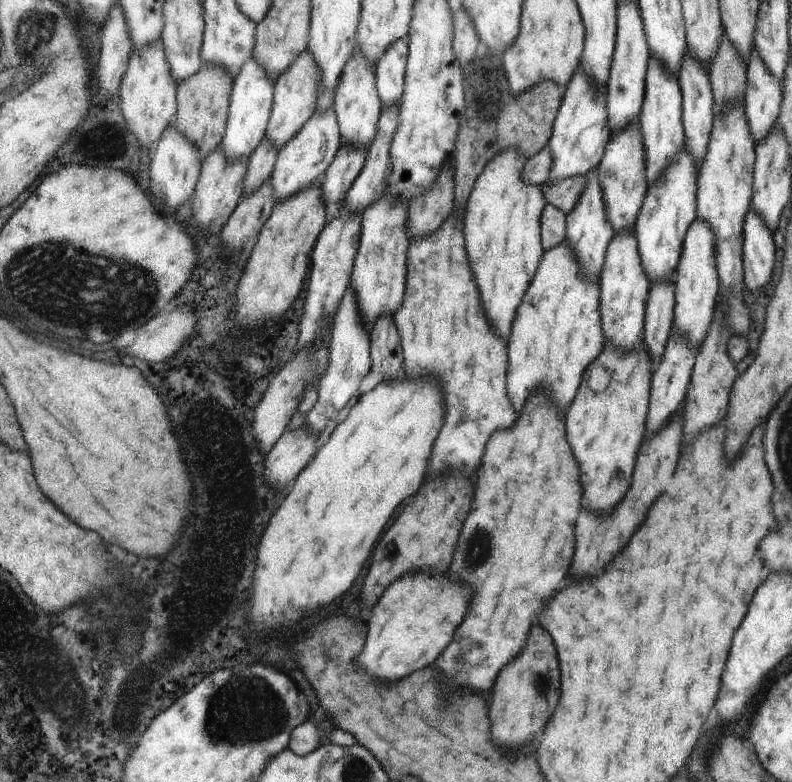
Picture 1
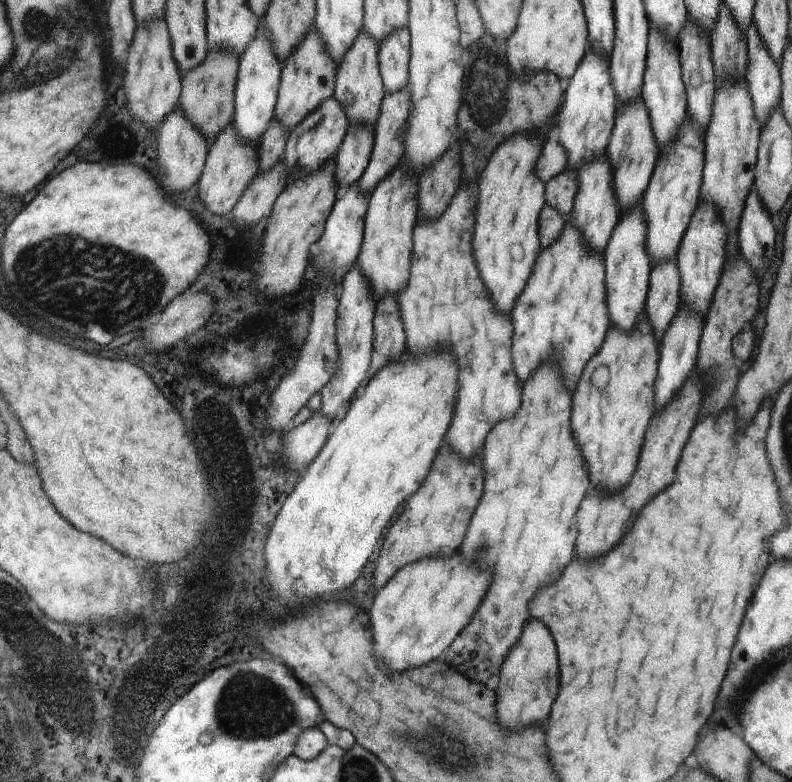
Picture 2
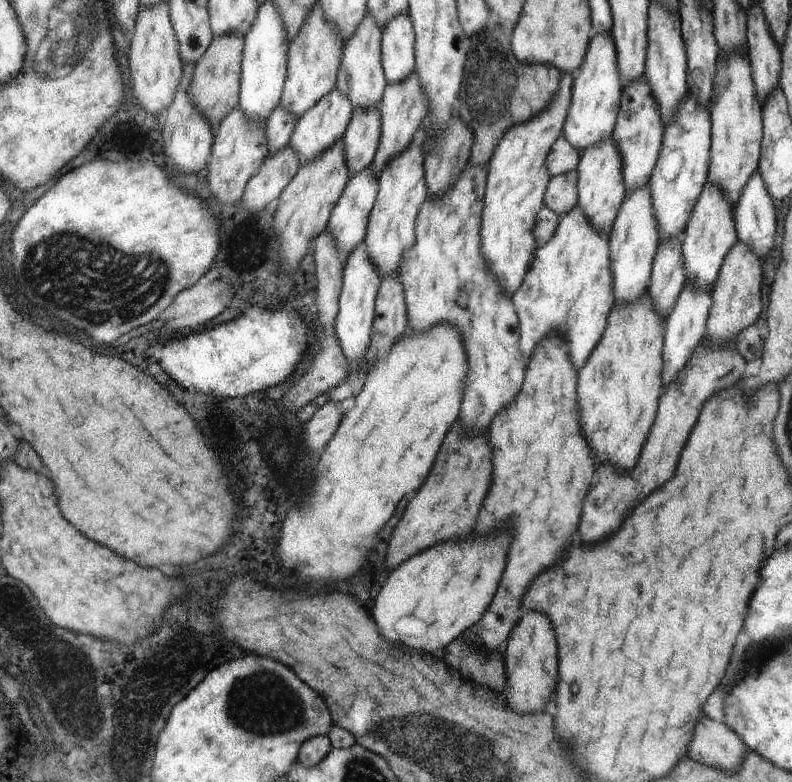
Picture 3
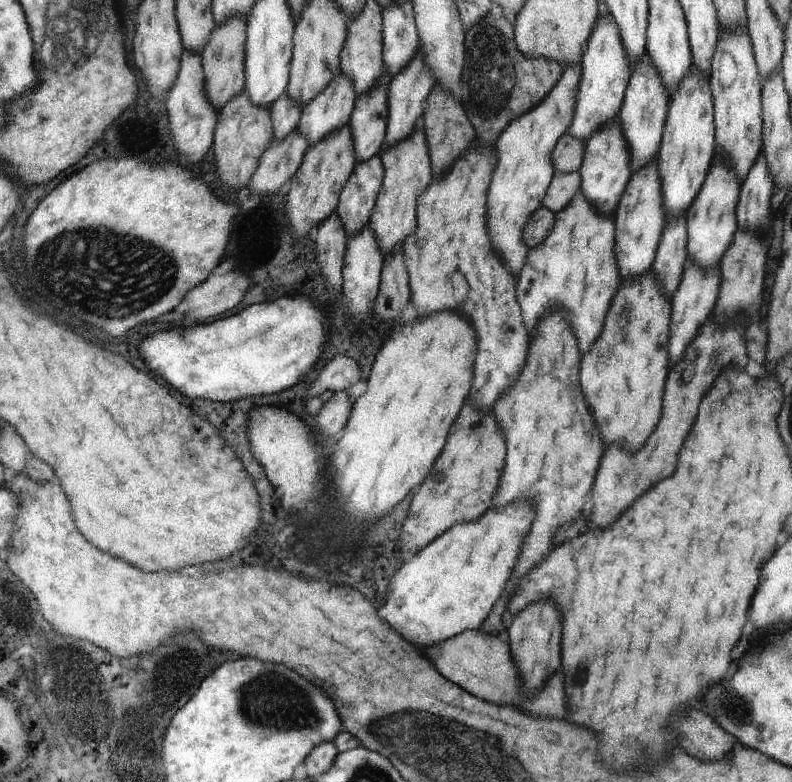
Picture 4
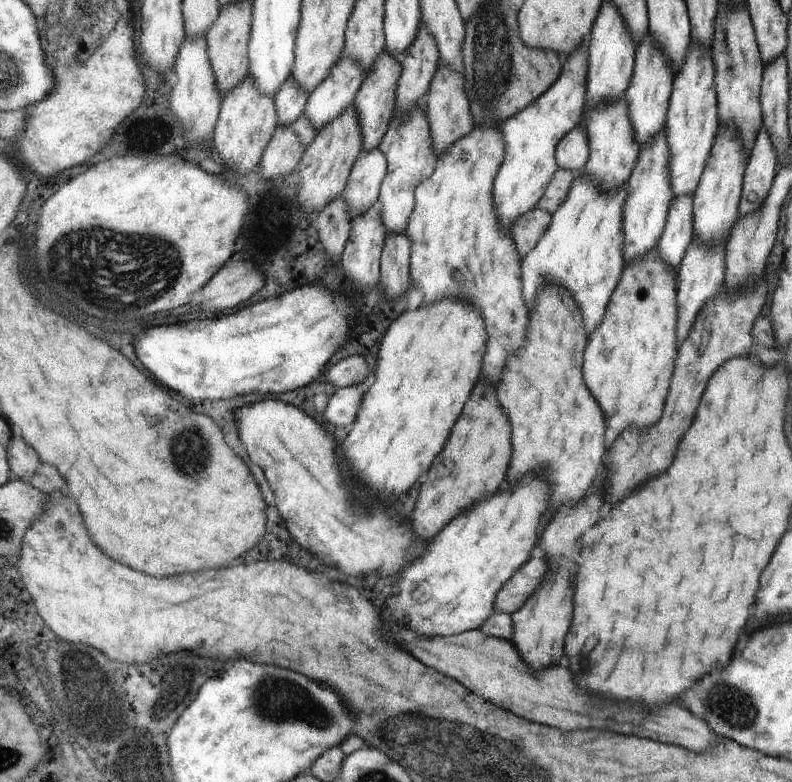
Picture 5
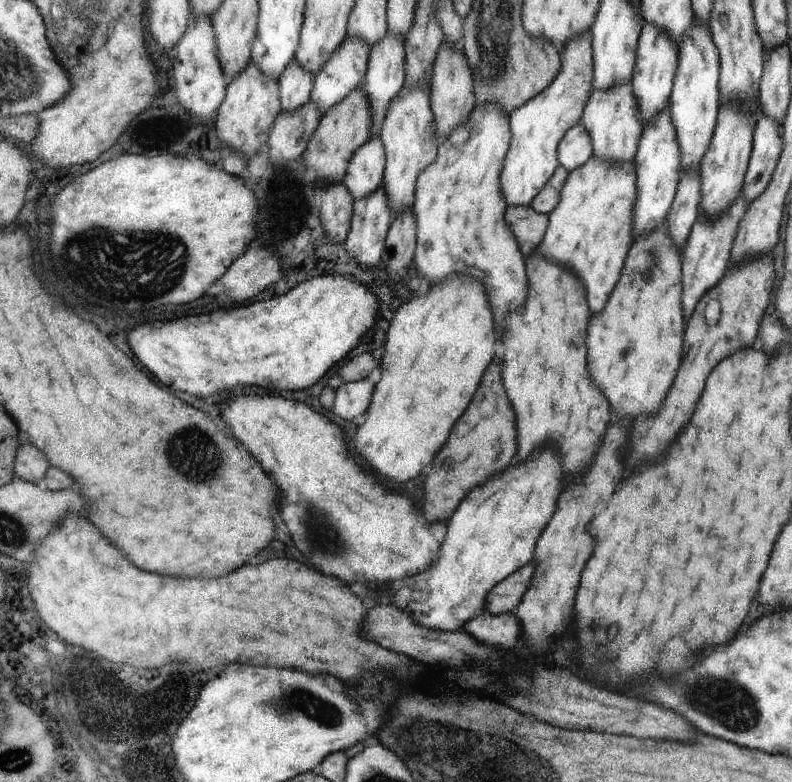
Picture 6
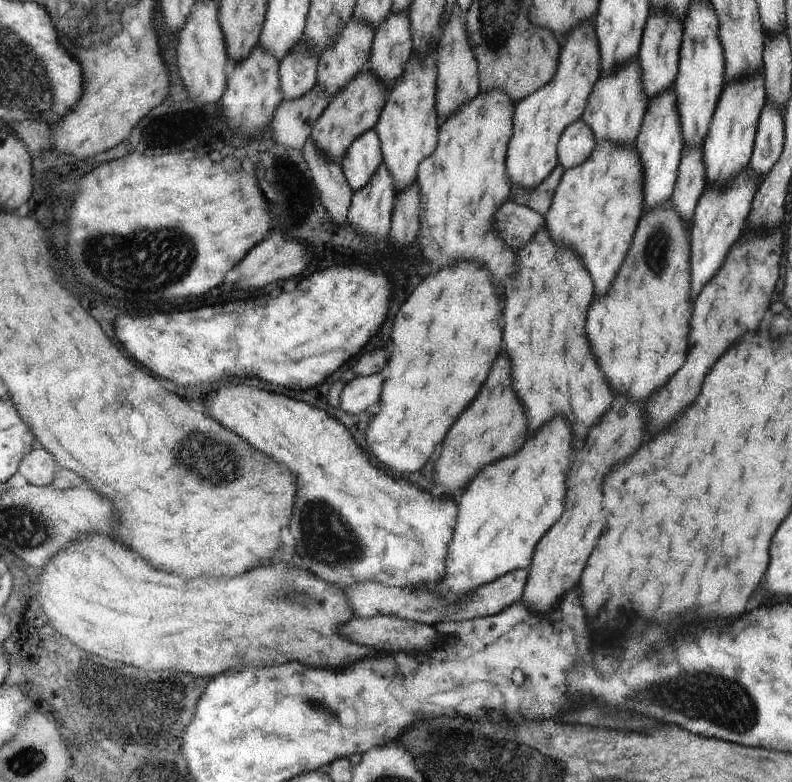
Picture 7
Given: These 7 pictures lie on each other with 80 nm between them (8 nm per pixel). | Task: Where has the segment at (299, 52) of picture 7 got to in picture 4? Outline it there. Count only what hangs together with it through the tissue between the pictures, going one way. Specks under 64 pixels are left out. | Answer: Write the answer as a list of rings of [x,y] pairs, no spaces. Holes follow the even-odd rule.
[[[282,95],[270,105],[272,112],[274,141],[282,140],[297,128],[301,117],[301,104],[286,95]]]

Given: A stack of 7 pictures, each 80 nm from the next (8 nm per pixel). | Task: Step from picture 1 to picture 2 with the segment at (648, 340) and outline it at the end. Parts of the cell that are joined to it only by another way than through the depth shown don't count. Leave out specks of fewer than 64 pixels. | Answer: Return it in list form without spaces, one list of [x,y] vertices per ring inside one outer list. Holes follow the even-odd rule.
[[[662,259],[653,268],[646,307],[647,318],[658,340],[681,306],[681,276],[676,259]]]

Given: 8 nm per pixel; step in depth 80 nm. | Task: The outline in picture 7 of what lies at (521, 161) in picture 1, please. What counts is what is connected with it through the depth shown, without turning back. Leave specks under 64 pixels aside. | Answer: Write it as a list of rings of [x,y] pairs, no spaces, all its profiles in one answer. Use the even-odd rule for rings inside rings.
[[[593,19],[583,20],[577,27],[566,34],[566,44],[562,48],[562,60],[557,60],[558,76],[546,85],[542,90],[538,89],[532,95],[519,100],[514,112],[513,136],[509,142],[507,173],[510,176],[512,188],[521,186],[525,189],[537,187],[545,178],[552,174],[556,167],[556,144],[558,138],[569,124],[581,118],[588,106],[588,97],[592,94],[596,82],[602,75],[602,56],[599,48],[599,40],[594,28]]]

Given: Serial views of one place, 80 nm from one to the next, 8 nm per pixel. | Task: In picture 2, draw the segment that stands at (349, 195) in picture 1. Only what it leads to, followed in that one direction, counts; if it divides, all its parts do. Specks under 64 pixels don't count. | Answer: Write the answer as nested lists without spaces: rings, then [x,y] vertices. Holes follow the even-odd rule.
[[[409,84],[406,89],[402,91],[396,91],[391,93],[385,93],[384,102],[381,106],[381,114],[374,124],[375,141],[373,142],[372,154],[370,162],[364,171],[364,174],[359,178],[356,184],[363,190],[366,191],[369,196],[375,189],[375,186],[385,177],[388,176],[392,170],[394,170],[400,162],[402,162],[405,156],[405,138],[409,127],[409,121],[411,120],[411,112],[413,109],[413,102],[411,101],[411,94],[408,90]]]

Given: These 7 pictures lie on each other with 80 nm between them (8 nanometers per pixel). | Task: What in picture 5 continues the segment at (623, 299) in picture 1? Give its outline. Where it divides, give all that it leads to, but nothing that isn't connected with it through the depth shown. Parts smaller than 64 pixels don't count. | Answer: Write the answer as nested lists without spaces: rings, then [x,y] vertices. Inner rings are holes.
[[[660,129],[647,143],[641,145],[637,164],[627,180],[627,202],[623,209],[623,232],[626,248],[623,256],[626,266],[634,259],[644,256],[657,246],[657,240],[667,221],[671,202],[675,197],[671,183],[671,146],[667,134]]]

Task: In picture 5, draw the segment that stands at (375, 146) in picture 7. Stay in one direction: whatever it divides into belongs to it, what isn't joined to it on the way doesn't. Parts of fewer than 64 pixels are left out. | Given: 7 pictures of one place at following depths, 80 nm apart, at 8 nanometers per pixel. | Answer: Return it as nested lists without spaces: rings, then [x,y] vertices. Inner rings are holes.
[[[379,147],[361,152],[342,191],[352,220],[374,206],[386,173],[387,160]]]

